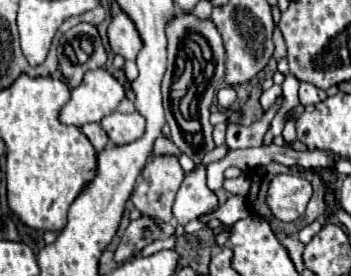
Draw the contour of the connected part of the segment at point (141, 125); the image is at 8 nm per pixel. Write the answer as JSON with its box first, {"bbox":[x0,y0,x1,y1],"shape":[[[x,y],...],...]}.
{"bbox":[100,111,146,145],"shape":[[[114,111],[112,115],[104,117],[100,121],[100,125],[108,133],[112,145],[128,145],[128,143],[140,139],[146,129],[146,121],[138,111],[134,111],[130,115]]]}

